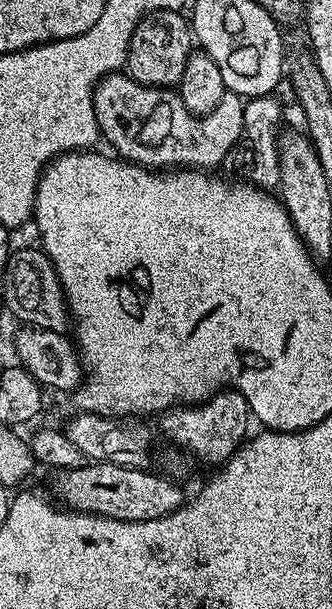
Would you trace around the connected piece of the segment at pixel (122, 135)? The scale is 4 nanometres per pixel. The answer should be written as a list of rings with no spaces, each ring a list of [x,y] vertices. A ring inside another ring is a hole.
[[[114,73],[105,76],[93,88],[93,108],[104,142],[109,142],[114,147],[112,150],[127,163],[137,163],[140,167],[150,169],[217,169],[229,154],[229,158],[234,154],[241,142],[245,103],[240,95],[226,93],[223,101],[211,114],[204,117],[193,115],[176,90],[148,87],[135,81],[127,73]]]

